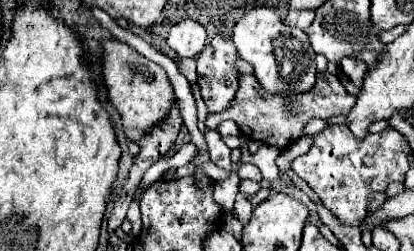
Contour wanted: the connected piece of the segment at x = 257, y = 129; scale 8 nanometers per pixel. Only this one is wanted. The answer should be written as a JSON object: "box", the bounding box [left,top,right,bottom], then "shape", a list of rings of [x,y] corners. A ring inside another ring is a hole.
{"box":[205,72,356,148],"shape":[[[318,72],[314,90],[306,94],[290,94],[290,96],[272,96],[266,94],[256,82],[254,76],[240,76],[240,88],[232,100],[230,110],[220,114],[209,114],[205,120],[207,129],[217,129],[222,120],[234,120],[242,134],[248,140],[256,140],[268,146],[286,148],[294,144],[302,136],[302,128],[310,118],[330,118],[330,116],[346,116],[356,104],[356,96],[348,94],[336,76],[330,72]]]}

